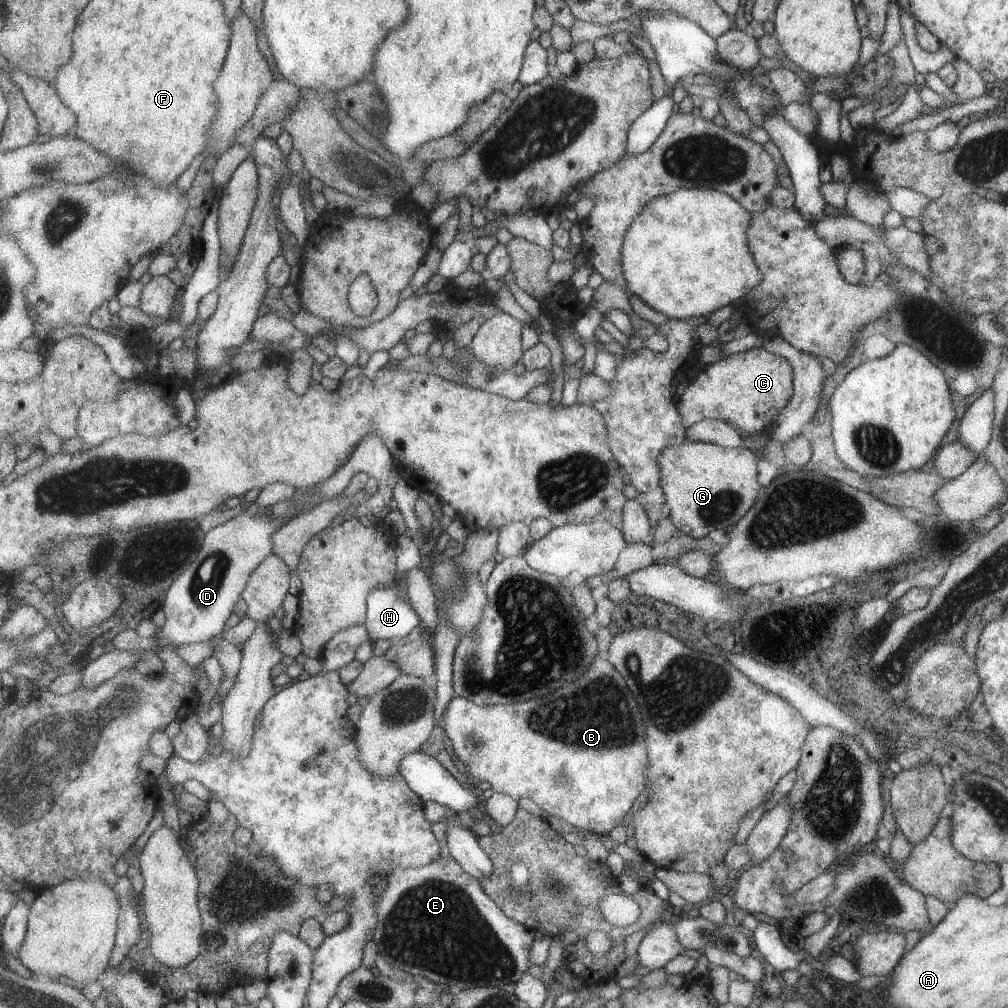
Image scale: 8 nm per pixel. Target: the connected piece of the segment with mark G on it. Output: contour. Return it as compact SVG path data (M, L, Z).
M691 441L663 449L656 460L660 470L658 486L669 508L668 515L672 523L691 538L700 539L714 530L730 531L754 506L757 462L749 449Z

